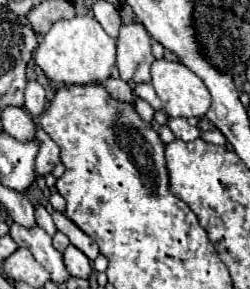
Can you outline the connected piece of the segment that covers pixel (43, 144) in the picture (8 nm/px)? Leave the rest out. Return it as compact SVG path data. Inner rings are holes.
M36 126L36 138L40 140L40 152L38 152L38 156L36 156L36 168L34 168L34 172L36 172L36 176L46 176L46 174L50 174L52 172L52 168L58 164L58 154L60 154L60 150L58 150L58 146L48 138L48 134L42 130L42 128L38 128Z

